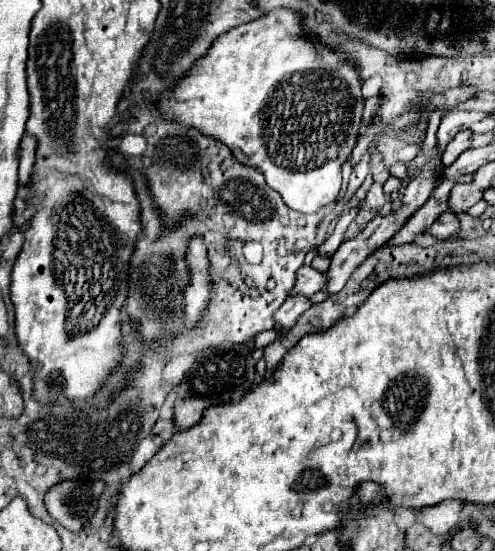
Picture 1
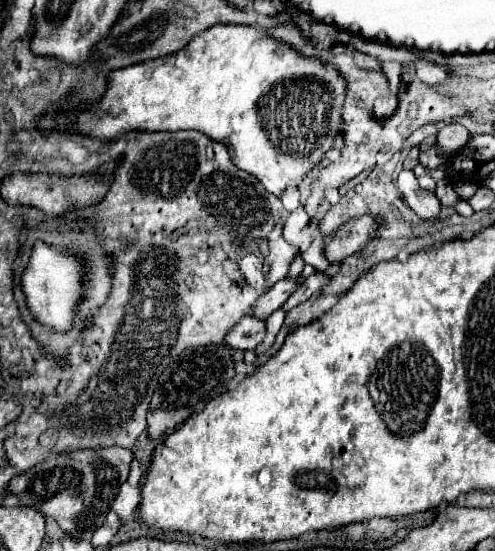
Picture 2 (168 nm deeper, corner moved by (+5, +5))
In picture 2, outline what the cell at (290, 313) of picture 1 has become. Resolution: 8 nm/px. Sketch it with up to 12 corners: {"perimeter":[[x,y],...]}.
{"perimeter":[[244,316],[224,346],[254,350],[266,336],[262,320]]}

